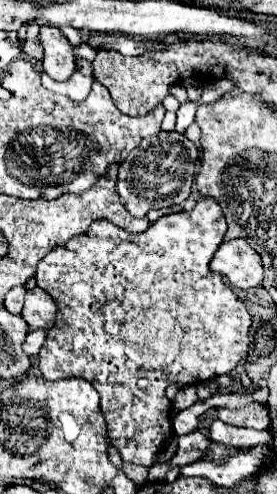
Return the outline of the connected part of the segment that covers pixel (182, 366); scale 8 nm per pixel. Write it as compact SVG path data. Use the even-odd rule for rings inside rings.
M200 198L198 204L192 210L184 210L184 212L178 212L178 214L162 216L158 222L154 222L142 234L128 234L128 232L120 230L118 226L114 226L108 220L94 220L86 234L72 238L62 248L60 246L54 248L48 256L44 256L40 260L40 264L36 268L36 286L46 290L56 300L58 320L60 320L56 324L56 328L50 330L44 348L40 348L40 354L38 354L40 372L48 380L60 380L60 378L84 378L84 380L90 380L90 384L100 394L100 410L104 418L106 418L108 434L112 434L112 446L118 448L118 452L120 452L124 462L132 462L132 464L140 464L140 466L154 466L156 464L158 454L164 450L166 440L172 436L170 400L166 398L166 388L170 384L188 386L188 384L194 384L194 382L210 382L216 376L234 370L238 366L238 362L248 356L248 344L250 344L248 330L250 330L250 322L252 322L250 314L248 314L244 302L224 284L224 280L208 268L208 262L212 260L212 254L216 252L216 248L224 240L224 234L226 234L226 220L224 220L224 214L222 214L220 206L212 198ZM82 246L86 246L86 250L84 250L86 254L88 254L88 248L100 248L100 254L96 252L96 256L92 256L92 252L90 252L90 262L86 260L86 266L82 266Z

